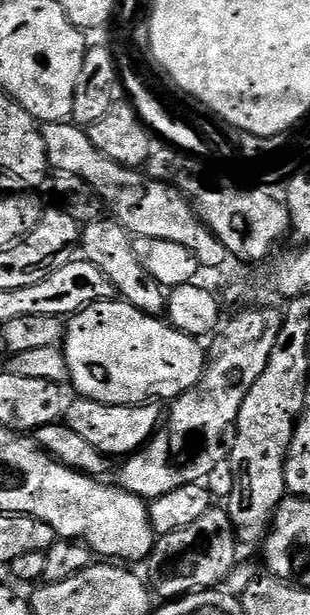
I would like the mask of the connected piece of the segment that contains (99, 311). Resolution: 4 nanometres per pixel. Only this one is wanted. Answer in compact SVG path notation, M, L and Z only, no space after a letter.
M112 301L110 303L94 303L84 309L78 311L75 315L70 316L66 320L65 330L63 332L63 342L61 350L67 362L67 378L70 386L75 386L75 395L84 399L92 399L98 403L108 403L109 405L142 405L148 400L160 401L159 399L167 399L166 401L174 401L179 396L184 395L189 389L193 389L193 385L197 385L201 381L203 372L207 370L208 352L203 351L203 347L198 338L193 335L186 335L183 331L176 331L170 322L164 321L162 318L154 315L146 315L145 312L138 311L133 305L124 301Z

